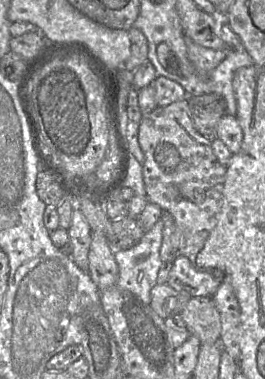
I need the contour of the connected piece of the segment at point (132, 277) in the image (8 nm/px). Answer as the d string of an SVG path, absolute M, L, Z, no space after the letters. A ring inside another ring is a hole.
M163 219L158 221L155 226L145 231L142 239L133 247L125 250L115 251L114 257L119 268L117 285L136 296L144 304L151 302L151 289L157 285L157 276L163 263L160 257L164 234Z

